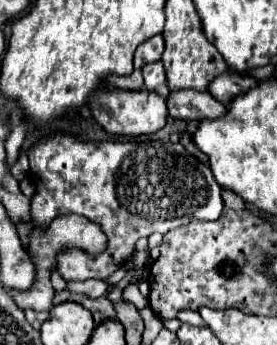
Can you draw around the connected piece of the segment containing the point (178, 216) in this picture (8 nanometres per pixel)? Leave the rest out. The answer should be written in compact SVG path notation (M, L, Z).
M57 134L57 136L49 138L47 142L37 144L37 146L29 152L29 164L31 164L29 174L33 176L33 182L35 182L35 186L37 186L37 192L35 192L35 196L31 198L31 216L33 216L33 220L35 220L37 224L49 224L49 222L51 222L55 216L59 216L59 214L71 214L71 212L75 212L75 214L81 214L81 216L89 218L91 222L99 224L99 226L103 228L103 232L107 234L107 238L109 238L107 250L105 250L101 256L97 256L97 258L89 258L89 256L87 256L85 252L81 252L81 250L69 250L69 252L63 252L63 254L59 256L59 274L61 274L67 282L71 282L71 280L89 280L89 278L109 278L113 272L117 272L117 270L133 256L133 252L135 252L135 242L137 242L139 238L151 236L153 232L165 234L165 232L169 232L169 230L187 226L191 220L217 220L217 218L221 216L221 212L223 212L221 186L217 184L217 180L215 180L211 168L209 168L207 164L199 162L199 160L197 160L195 156L191 156L189 152L185 152L185 148L183 148L181 144L173 144L173 142L161 142L161 144L159 144L159 140L147 140L147 142L77 142L77 140L71 140L71 136L59 136L59 134Z

